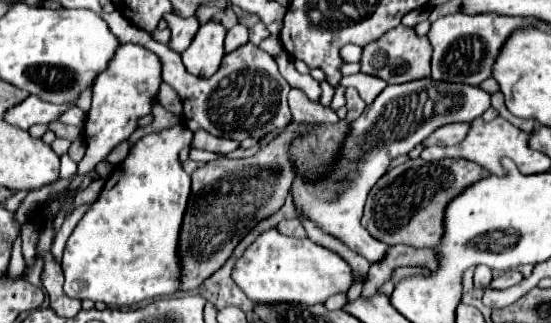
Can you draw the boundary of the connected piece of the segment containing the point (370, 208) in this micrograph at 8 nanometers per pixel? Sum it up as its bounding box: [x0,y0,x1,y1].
[363,159,491,247]

